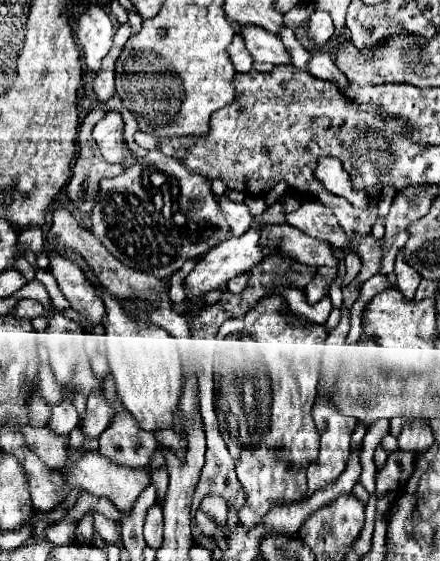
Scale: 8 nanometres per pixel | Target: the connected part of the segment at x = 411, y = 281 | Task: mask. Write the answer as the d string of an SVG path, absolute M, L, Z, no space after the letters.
M399 249L395 257L395 275L397 275L397 289L403 293L403 297L413 299L421 275L405 261L405 249Z

